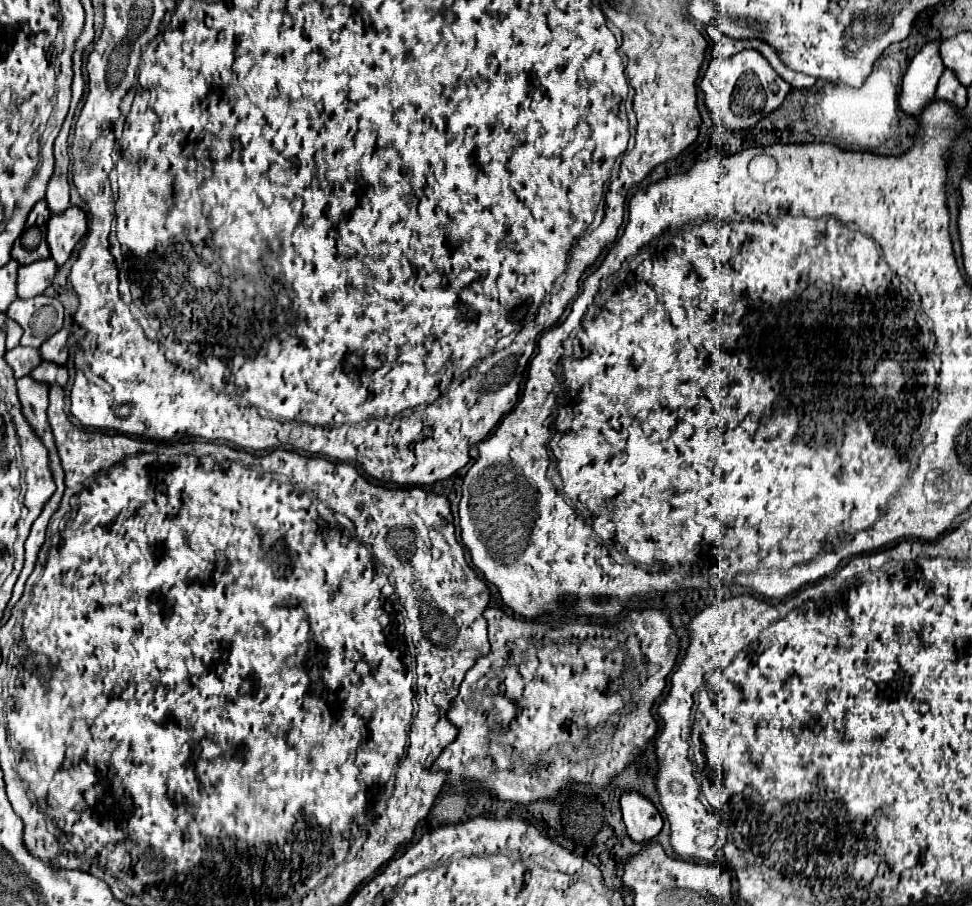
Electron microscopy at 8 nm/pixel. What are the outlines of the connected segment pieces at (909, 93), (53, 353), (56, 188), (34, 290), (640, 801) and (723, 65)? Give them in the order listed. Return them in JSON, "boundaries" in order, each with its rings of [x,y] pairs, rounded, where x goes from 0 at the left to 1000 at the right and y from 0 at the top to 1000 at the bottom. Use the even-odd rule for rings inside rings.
{"boundaries":[[[[966,46],[952,49],[937,66],[925,104],[925,121],[933,128],[948,128],[952,117],[960,110],[964,91],[970,82],[970,68],[966,62]]],[[[67,362],[61,364],[57,371],[52,371],[52,373],[40,384],[42,397],[57,400],[57,402],[67,402],[67,400],[69,400],[69,393],[71,393],[69,373],[71,373],[71,366],[69,366]]],[[[50,201],[48,227],[55,236],[63,236],[71,230],[71,201]]],[[[50,287],[34,289],[34,294],[22,294],[17,300],[17,327],[32,329],[46,322],[46,318],[55,311],[59,300],[59,291]]],[[[645,874],[639,879],[639,894],[645,921],[651,929],[666,934],[678,921],[682,907],[676,892],[666,881]]],[[[764,55],[748,66],[731,66],[719,95],[723,99],[723,115],[731,124],[731,132],[740,132],[750,146],[773,143],[781,132],[799,121],[814,102],[814,95],[799,84],[779,55]]]]}

